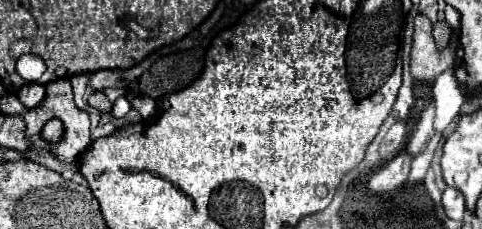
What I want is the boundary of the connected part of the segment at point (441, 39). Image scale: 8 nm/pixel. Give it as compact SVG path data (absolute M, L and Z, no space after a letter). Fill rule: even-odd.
M437 22L433 26L433 38L437 42L437 48L443 50L449 44L449 40L451 40L451 28L449 28L449 24L447 22Z

